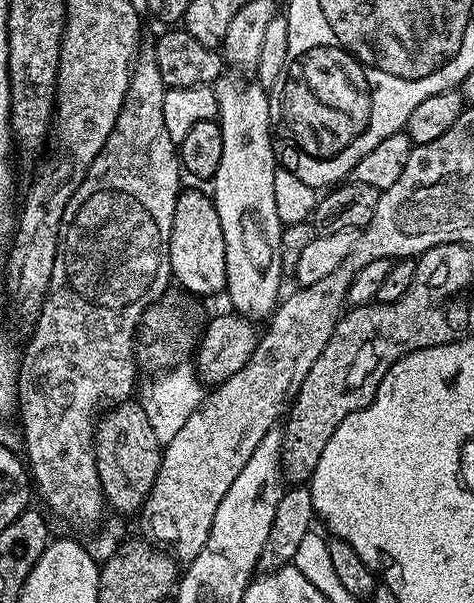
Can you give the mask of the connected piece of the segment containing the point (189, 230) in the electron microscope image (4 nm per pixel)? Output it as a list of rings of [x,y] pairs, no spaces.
[[[186,188],[178,193],[175,203],[175,223],[171,223],[169,267],[171,277],[189,293],[197,297],[209,297],[221,293],[227,279],[225,236],[219,223],[219,211],[215,211],[212,196],[208,192]]]

